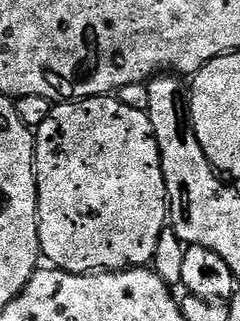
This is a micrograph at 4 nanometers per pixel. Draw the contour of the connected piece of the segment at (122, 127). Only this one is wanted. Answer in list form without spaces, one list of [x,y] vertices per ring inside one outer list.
[[[116,95],[65,101],[53,104],[46,123],[42,123],[36,128],[34,136],[36,139],[36,190],[38,191],[38,211],[40,212],[38,235],[40,236],[40,252],[43,260],[49,266],[67,273],[98,273],[151,266],[156,255],[158,239],[162,235],[162,231],[169,228],[170,210],[166,179],[162,175],[158,139],[154,135],[154,127],[150,127],[147,112],[134,107],[126,107],[126,103],[122,103],[119,96]]]

